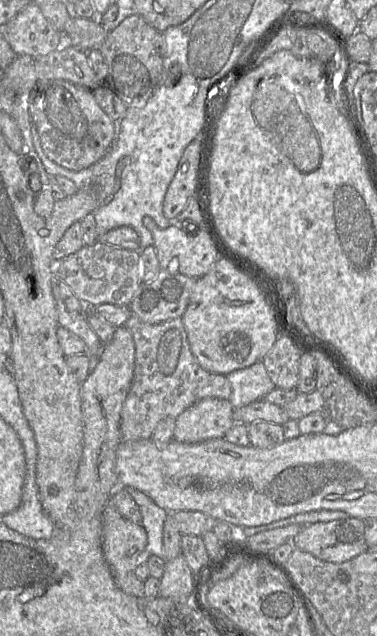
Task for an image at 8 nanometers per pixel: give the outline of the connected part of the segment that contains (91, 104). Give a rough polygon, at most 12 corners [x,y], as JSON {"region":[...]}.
{"region":[[38,81],[29,112],[45,155],[71,171],[102,159],[116,123],[93,91]]}

